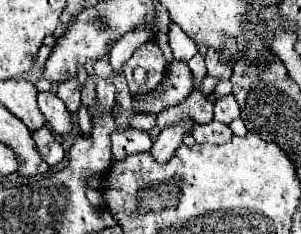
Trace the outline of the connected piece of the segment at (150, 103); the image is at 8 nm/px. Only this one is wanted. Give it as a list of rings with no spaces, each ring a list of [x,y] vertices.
[[[173,59],[167,67],[163,83],[145,93],[145,95],[133,95],[133,109],[143,113],[159,113],[167,107],[179,105],[187,99],[187,95],[193,91],[193,77],[191,69],[185,61]]]

